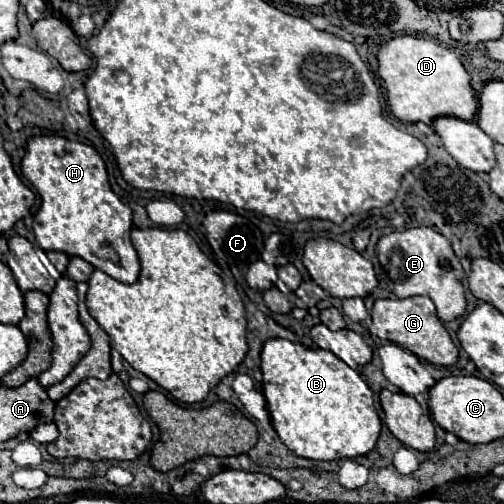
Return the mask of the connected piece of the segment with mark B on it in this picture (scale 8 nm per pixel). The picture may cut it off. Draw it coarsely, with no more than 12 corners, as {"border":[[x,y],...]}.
{"border":[[269,339],[263,393],[279,439],[313,461],[375,449],[361,375]]}

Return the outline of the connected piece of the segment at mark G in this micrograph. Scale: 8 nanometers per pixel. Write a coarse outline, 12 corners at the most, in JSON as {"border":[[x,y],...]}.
{"border":[[429,297],[377,299],[369,331],[433,365],[457,347]]}

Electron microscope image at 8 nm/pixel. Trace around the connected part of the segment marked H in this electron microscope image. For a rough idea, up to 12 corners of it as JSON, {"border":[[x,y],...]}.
{"border":[[27,141],[39,248],[121,283],[141,267],[132,210],[91,145]]}

